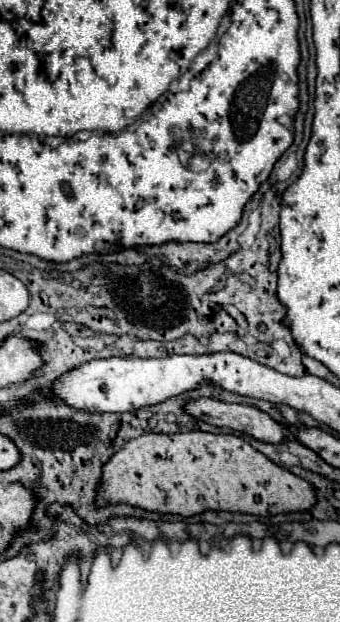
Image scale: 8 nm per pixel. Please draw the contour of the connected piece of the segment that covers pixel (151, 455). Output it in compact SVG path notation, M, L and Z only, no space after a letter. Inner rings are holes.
M189 431L189 433L175 433L175 435L145 433L129 441L103 467L99 501L103 503L105 499L111 503L129 503L133 507L141 507L147 511L173 513L183 517L191 517L207 509L241 511L241 513L265 517L265 515L277 515L277 513L289 513L289 511L305 511L307 507L311 507L311 503L315 503L315 495L311 495L311 485L307 481L275 465L241 437L213 435L203 431Z

